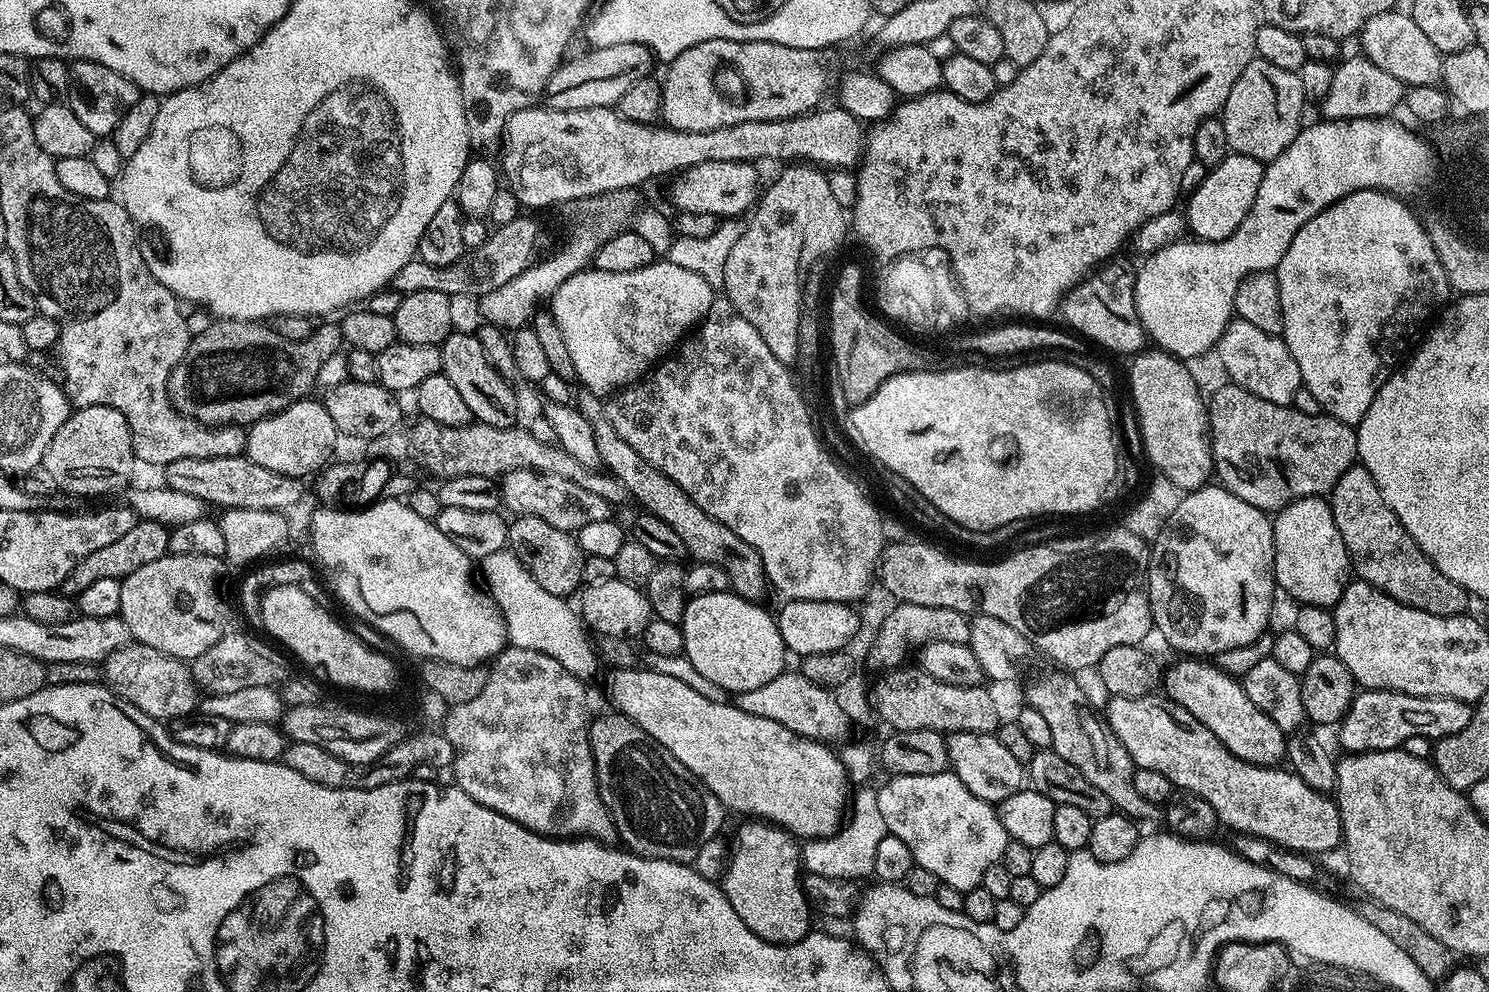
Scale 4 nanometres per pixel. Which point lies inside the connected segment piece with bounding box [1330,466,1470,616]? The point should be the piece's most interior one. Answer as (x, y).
(1381, 552)

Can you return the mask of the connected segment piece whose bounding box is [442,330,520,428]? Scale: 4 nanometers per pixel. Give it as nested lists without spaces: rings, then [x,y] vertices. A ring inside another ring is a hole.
[[[454,330],[444,341],[442,351],[442,375],[450,378],[450,383],[457,388],[458,394],[462,394],[466,406],[470,406],[473,421],[499,428],[517,427],[516,415],[520,412],[520,404],[516,401],[516,392],[512,389],[514,387],[487,361],[486,351],[482,348],[478,336],[471,331],[468,333]]]

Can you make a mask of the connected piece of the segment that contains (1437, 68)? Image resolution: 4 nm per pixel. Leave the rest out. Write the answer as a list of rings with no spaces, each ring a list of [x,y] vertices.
[[[1393,10],[1383,12],[1370,18],[1360,29],[1358,41],[1362,47],[1363,55],[1378,70],[1386,70],[1386,74],[1394,74],[1405,86],[1413,84],[1436,84],[1441,75],[1441,55],[1422,34],[1418,22],[1414,22],[1407,11]]]

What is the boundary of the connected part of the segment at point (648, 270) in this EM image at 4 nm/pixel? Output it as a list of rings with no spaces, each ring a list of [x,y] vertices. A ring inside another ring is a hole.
[[[654,262],[642,270],[630,270],[630,274],[606,274],[606,270],[593,267],[566,278],[550,297],[552,318],[570,349],[576,380],[584,383],[591,395],[604,398],[636,383],[657,361],[667,357],[670,349],[679,345],[686,333],[695,329],[710,310],[714,288],[706,278],[685,267],[665,267],[659,268],[659,263]]]

